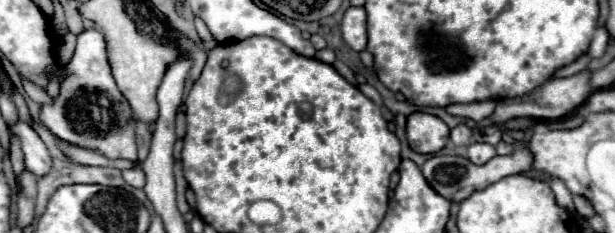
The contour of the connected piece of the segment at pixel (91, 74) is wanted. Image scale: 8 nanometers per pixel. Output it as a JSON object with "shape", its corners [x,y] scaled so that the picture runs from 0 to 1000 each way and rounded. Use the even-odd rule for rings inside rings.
{"shape":[[[143,120],[127,146],[127,197],[107,300],[111,318],[98,361],[94,421],[85,455],[68,455],[68,524],[85,575],[114,618],[163,652],[176,678],[221,695],[221,506],[182,335],[169,146],[159,120]]]}

